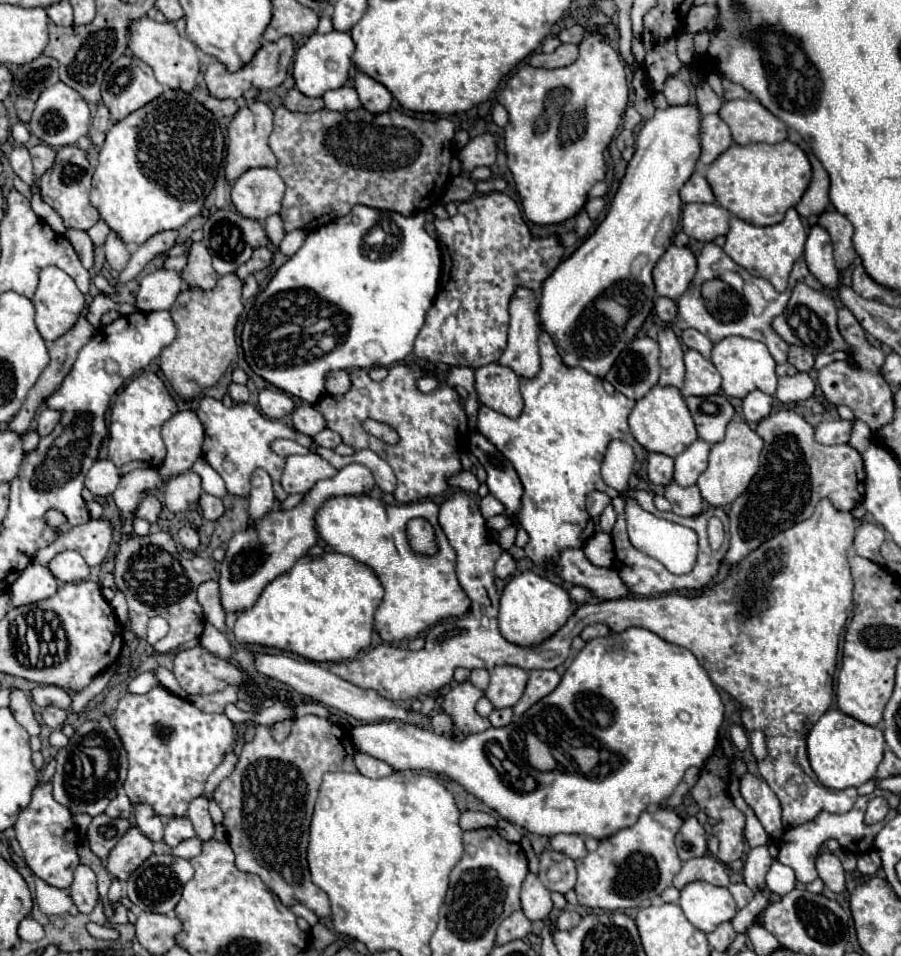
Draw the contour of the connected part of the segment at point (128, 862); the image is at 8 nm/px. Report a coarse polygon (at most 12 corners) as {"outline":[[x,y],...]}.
{"outline":[[129,827],[107,857],[125,881],[153,853],[153,841]]}

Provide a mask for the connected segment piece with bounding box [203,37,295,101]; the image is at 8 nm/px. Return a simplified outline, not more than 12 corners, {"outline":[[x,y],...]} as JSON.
{"outline":[[293,39],[265,43],[249,65],[227,73],[211,63],[203,73],[209,93],[239,101],[249,89],[283,83]]}

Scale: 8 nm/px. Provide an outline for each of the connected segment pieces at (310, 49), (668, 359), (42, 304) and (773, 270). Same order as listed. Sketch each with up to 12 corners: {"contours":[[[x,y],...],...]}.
{"contours":[[[313,33],[295,51],[295,87],[307,97],[343,87],[349,33]],[[671,329],[659,333],[661,387],[683,387],[683,347]],[[57,267],[39,273],[31,301],[37,331],[55,341],[75,325],[85,297]],[[795,209],[757,227],[731,217],[723,251],[781,293],[803,255]]]}

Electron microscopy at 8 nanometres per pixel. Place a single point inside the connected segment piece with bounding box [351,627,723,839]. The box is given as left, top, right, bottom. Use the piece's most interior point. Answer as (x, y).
(633, 694)

